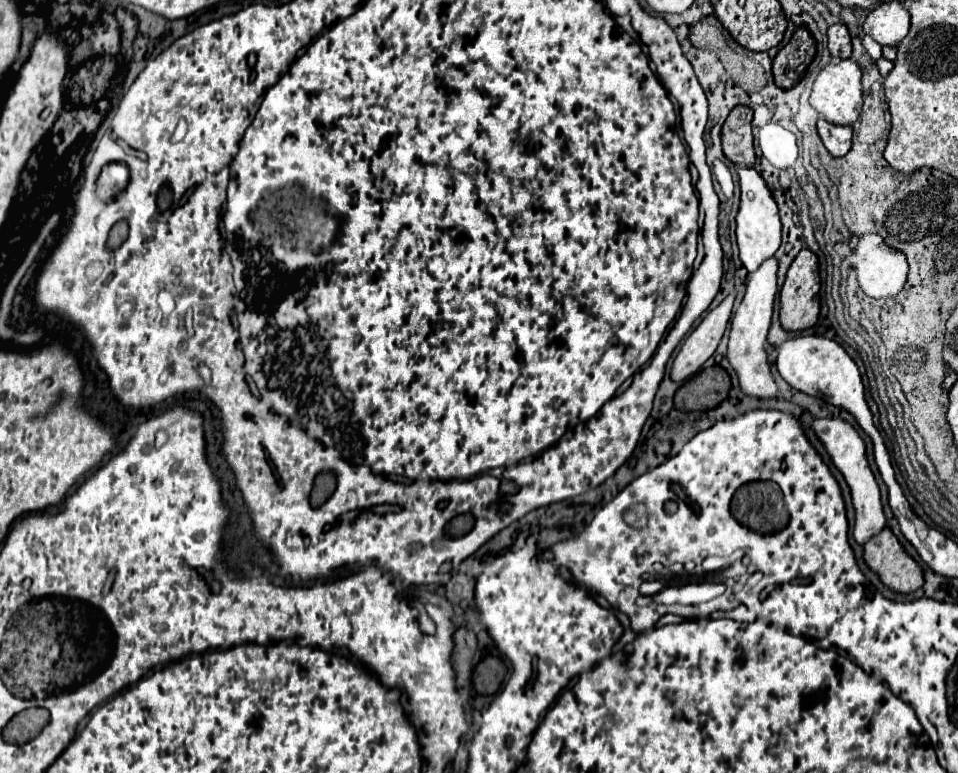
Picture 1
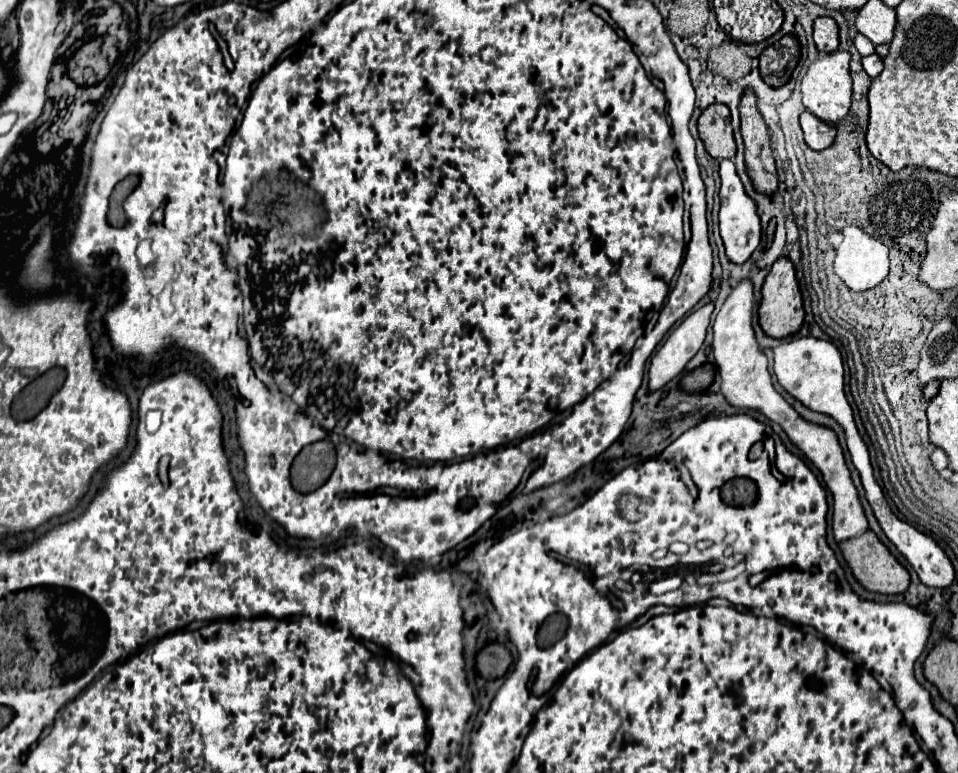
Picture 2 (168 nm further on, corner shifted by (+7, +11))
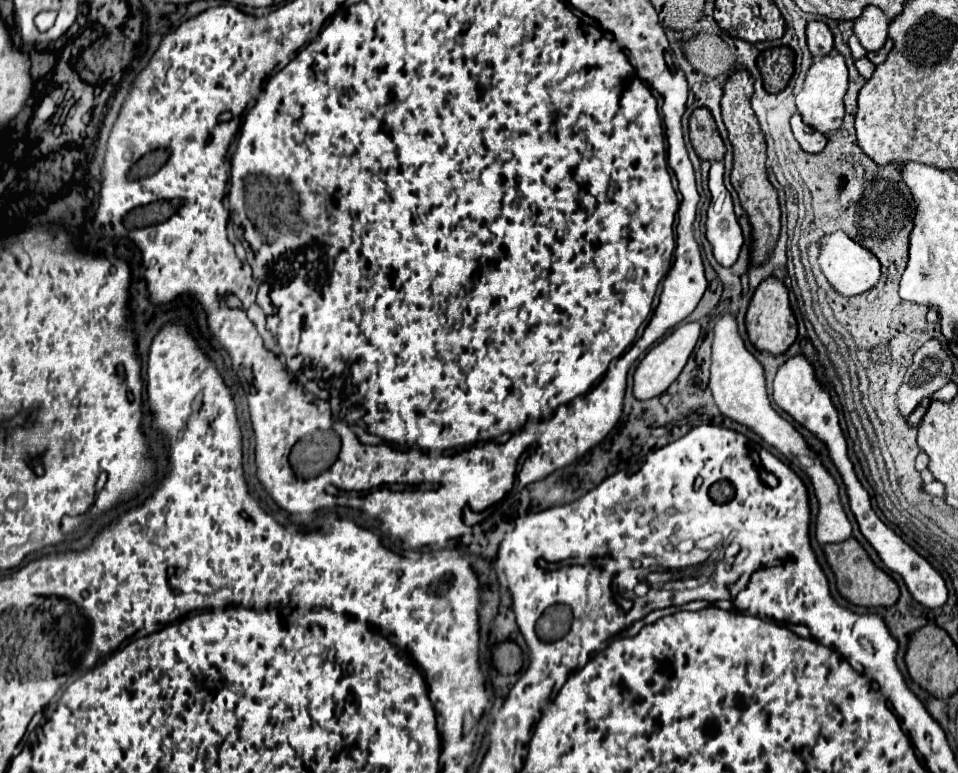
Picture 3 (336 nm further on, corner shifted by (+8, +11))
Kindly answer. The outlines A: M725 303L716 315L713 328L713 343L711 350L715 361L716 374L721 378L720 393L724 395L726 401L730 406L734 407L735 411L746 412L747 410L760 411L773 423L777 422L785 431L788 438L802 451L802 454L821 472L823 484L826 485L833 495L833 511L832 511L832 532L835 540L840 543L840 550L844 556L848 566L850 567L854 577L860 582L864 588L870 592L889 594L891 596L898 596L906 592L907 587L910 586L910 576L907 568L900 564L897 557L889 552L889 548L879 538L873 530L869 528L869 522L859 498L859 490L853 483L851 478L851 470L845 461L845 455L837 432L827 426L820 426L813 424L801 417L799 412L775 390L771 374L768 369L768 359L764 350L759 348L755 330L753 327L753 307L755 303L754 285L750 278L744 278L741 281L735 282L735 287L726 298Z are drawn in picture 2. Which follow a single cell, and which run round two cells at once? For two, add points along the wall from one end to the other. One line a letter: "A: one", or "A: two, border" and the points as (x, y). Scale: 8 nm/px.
A: two, border (868, 529), (854, 537), (840, 543)

